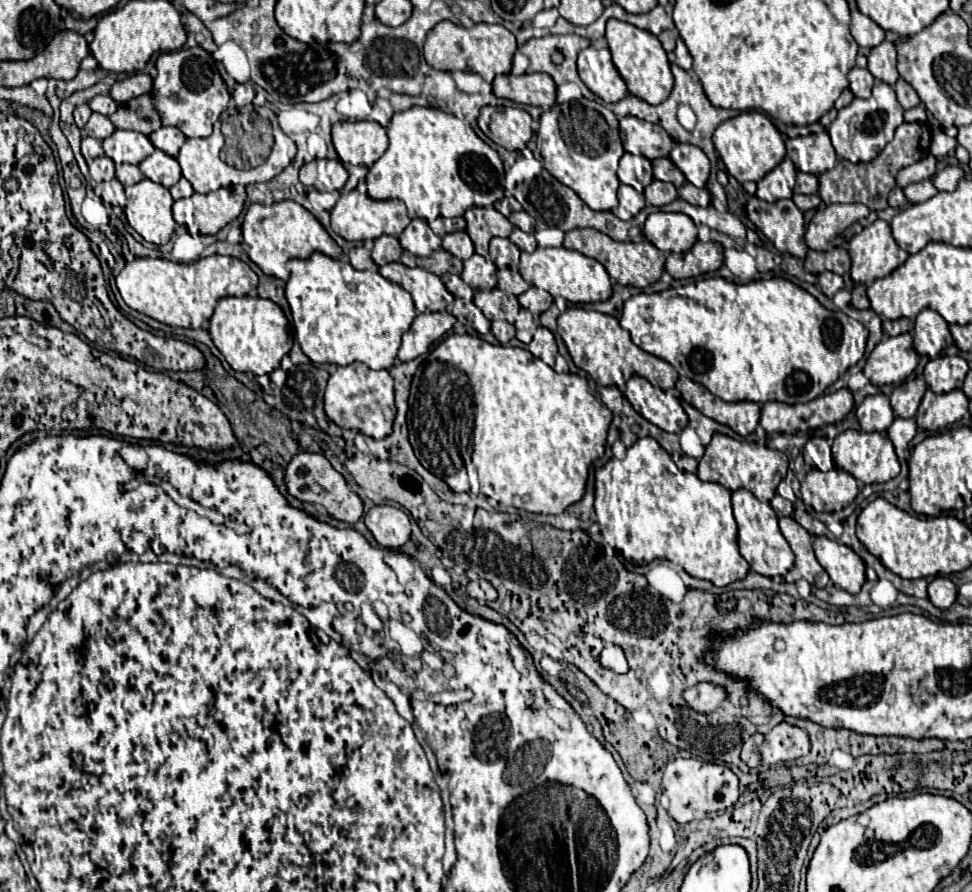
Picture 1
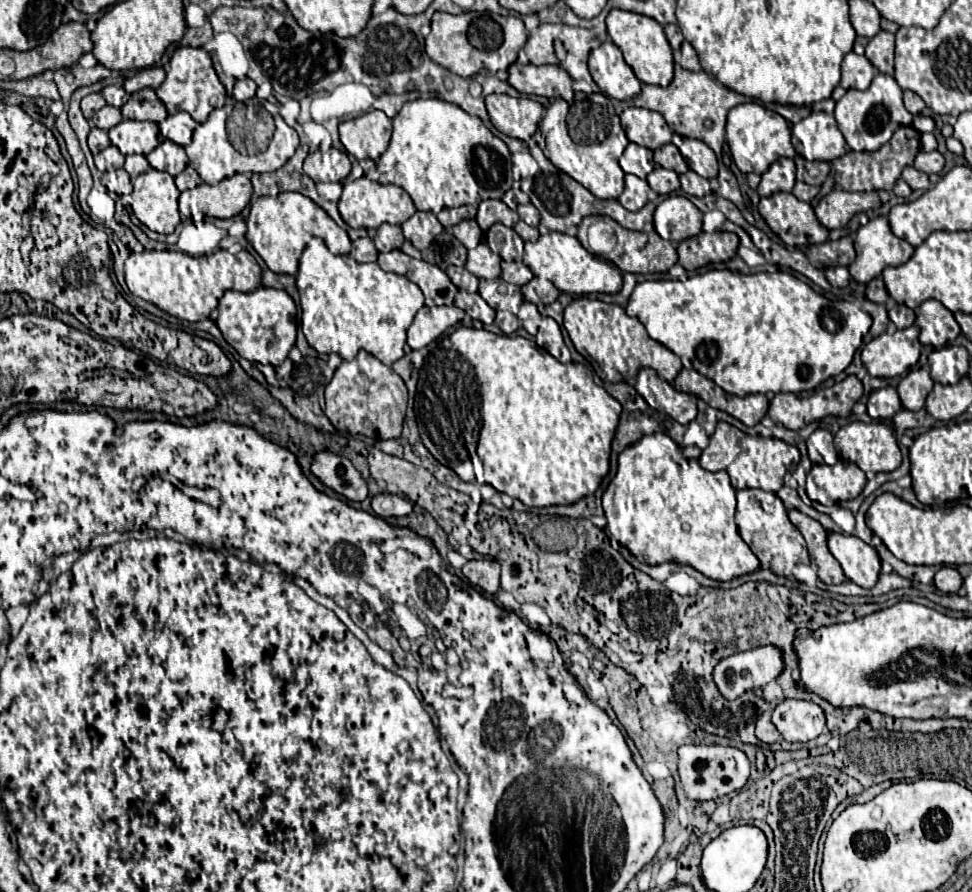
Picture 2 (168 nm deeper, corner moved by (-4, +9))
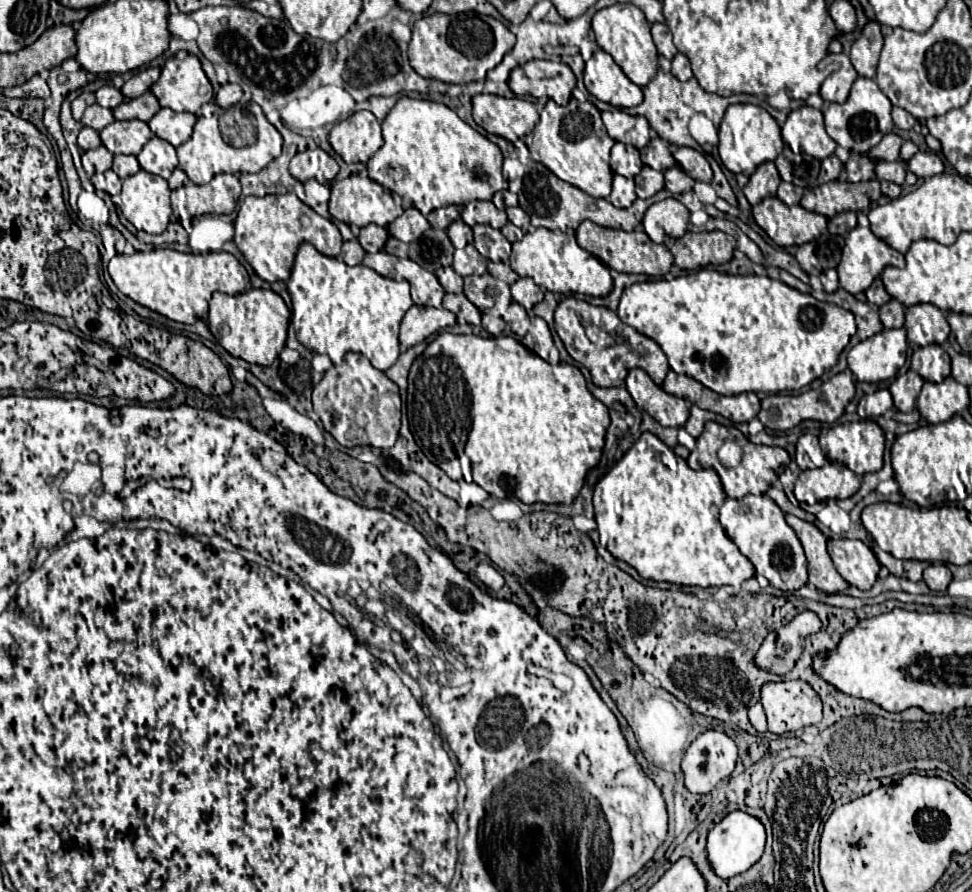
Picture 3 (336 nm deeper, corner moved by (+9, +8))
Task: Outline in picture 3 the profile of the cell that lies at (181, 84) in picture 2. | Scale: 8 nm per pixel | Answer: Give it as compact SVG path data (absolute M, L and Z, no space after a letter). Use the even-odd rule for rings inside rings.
M188 55L186 59L170 57L164 63L158 83L154 83L150 91L158 97L162 107L170 107L178 113L196 113L214 97L212 85L196 55Z

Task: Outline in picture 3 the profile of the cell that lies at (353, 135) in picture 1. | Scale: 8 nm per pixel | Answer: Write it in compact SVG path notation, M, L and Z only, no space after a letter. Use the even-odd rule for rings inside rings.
M356 111L336 123L328 141L346 163L366 163L384 143L380 123L370 111Z

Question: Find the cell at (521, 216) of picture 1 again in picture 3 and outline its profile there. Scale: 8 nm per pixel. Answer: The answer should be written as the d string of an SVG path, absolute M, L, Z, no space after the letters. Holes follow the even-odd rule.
M508 207L506 213L508 213L508 219L510 219L516 227L520 227L520 229L526 229L526 227L530 225L530 217L528 217L520 207Z

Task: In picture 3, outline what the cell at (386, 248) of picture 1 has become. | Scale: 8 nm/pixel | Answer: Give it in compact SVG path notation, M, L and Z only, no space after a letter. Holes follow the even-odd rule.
M366 225L360 229L360 235L358 235L358 241L362 245L364 251L368 253L376 253L376 251L382 251L384 249L384 243L388 241L388 231L380 225Z

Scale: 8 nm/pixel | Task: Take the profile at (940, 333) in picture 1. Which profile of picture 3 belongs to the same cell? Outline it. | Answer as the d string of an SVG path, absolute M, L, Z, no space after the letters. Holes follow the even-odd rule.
M930 303L908 307L904 327L908 331L908 343L912 347L926 347L930 343L942 345L950 335L950 325L944 313Z

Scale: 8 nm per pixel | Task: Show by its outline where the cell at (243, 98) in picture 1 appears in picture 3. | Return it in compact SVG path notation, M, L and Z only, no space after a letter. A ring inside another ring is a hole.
M226 83L224 87L220 87L218 93L216 93L215 103L218 103L222 107L222 114L225 111L229 111L236 105L240 105L240 97L243 96L243 90L238 84Z

